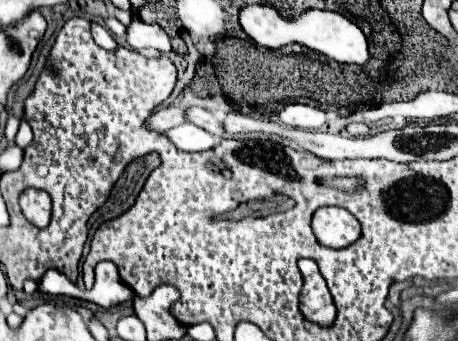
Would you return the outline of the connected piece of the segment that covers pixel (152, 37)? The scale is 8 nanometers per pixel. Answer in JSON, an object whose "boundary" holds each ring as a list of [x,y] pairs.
{"boundary":[[[132,20],[132,24],[128,26],[126,42],[131,48],[128,50],[142,50],[142,48],[156,48],[160,52],[172,50],[168,34],[158,24],[146,24],[138,20]]]}

